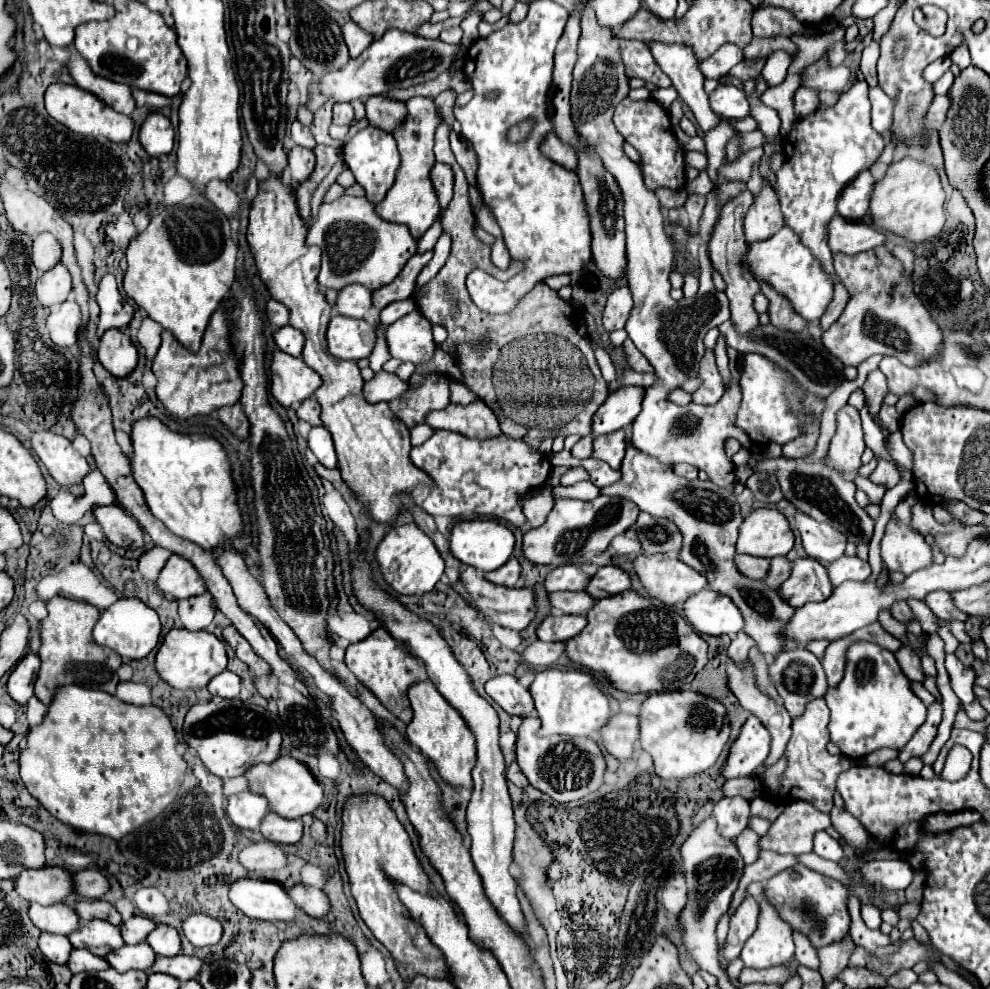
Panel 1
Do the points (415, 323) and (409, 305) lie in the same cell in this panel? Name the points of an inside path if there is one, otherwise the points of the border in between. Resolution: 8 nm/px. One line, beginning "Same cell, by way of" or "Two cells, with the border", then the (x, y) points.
Two cells, with the border (384, 328), (393, 324), (396, 320), (400, 320), (406, 314), (415, 312), (417, 309)

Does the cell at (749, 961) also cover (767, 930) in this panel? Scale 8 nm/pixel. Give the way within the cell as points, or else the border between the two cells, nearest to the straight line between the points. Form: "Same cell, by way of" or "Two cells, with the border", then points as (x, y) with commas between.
Same cell, by way of (767, 948)

